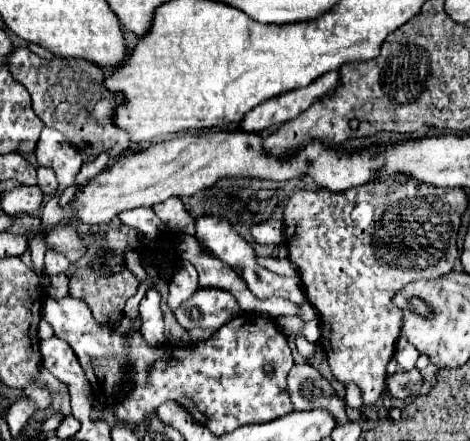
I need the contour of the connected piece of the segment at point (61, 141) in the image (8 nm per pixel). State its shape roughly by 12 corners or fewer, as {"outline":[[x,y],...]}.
{"outline":[[44,127],[35,148],[39,166],[55,170],[59,188],[75,182],[81,152],[61,132]]}

